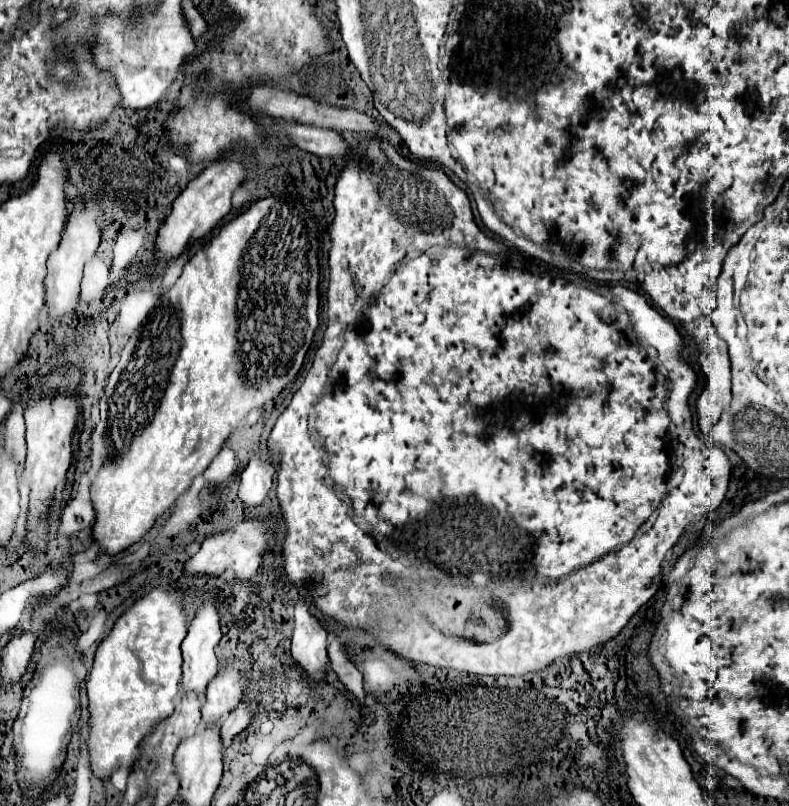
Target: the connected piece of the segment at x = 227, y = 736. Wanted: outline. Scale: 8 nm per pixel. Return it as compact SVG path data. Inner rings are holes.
M243 698L243 700L237 704L237 708L227 716L227 720L223 722L223 726L221 726L221 734L223 734L225 746L229 746L229 742L233 740L233 736L237 736L243 728L249 726L251 718L253 718L253 714L251 714L251 710L247 708L247 702L245 702L245 698Z

